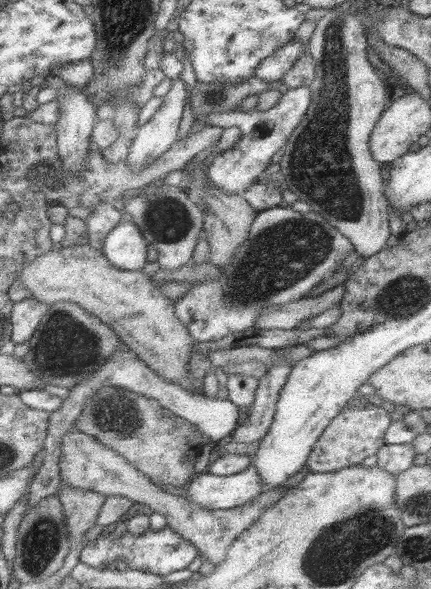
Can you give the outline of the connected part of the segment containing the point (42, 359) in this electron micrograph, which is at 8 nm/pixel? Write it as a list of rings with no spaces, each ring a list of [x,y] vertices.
[[[73,301],[54,303],[28,342],[31,349],[23,359],[29,369],[35,371],[41,381],[69,390],[83,379],[97,373],[99,367],[107,365],[112,356],[126,347],[126,343],[110,325],[103,323],[97,315],[89,313],[81,304]]]

